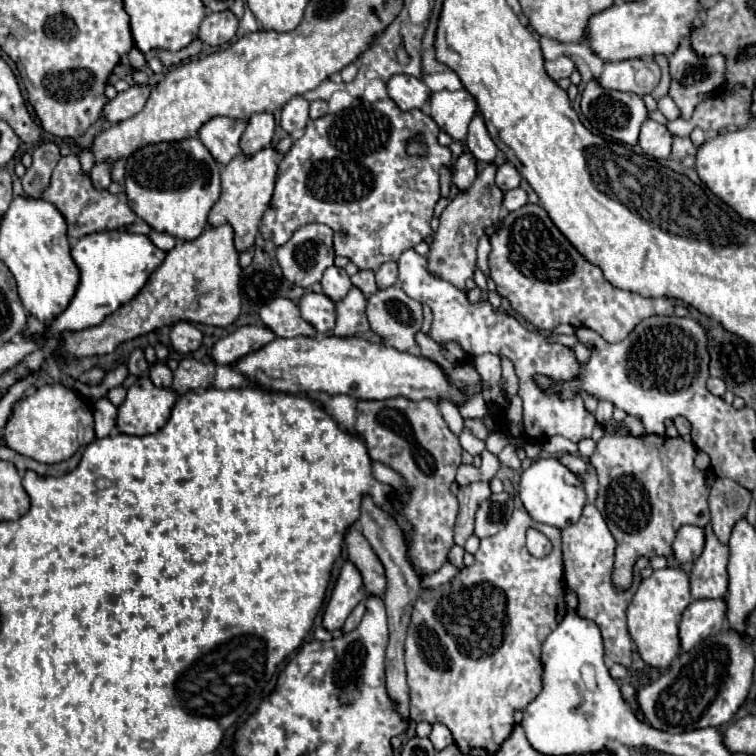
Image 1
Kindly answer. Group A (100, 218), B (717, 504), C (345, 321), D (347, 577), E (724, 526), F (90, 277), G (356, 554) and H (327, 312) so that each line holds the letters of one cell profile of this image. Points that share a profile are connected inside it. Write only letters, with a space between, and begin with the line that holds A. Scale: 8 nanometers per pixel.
A
B E
C
D
F
G
H

